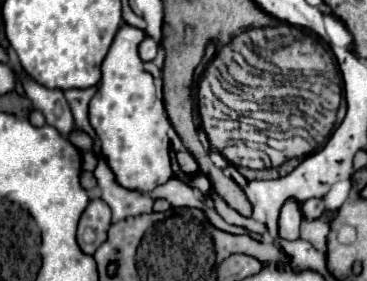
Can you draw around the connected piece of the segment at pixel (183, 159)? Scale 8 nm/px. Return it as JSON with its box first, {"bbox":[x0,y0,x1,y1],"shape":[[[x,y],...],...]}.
{"bbox":[176,150,198,174],"shape":[[[178,150],[178,152],[176,152],[176,162],[180,164],[180,168],[182,168],[184,172],[190,172],[190,174],[198,172],[198,164],[196,164],[194,156],[192,156],[188,150]]]}

